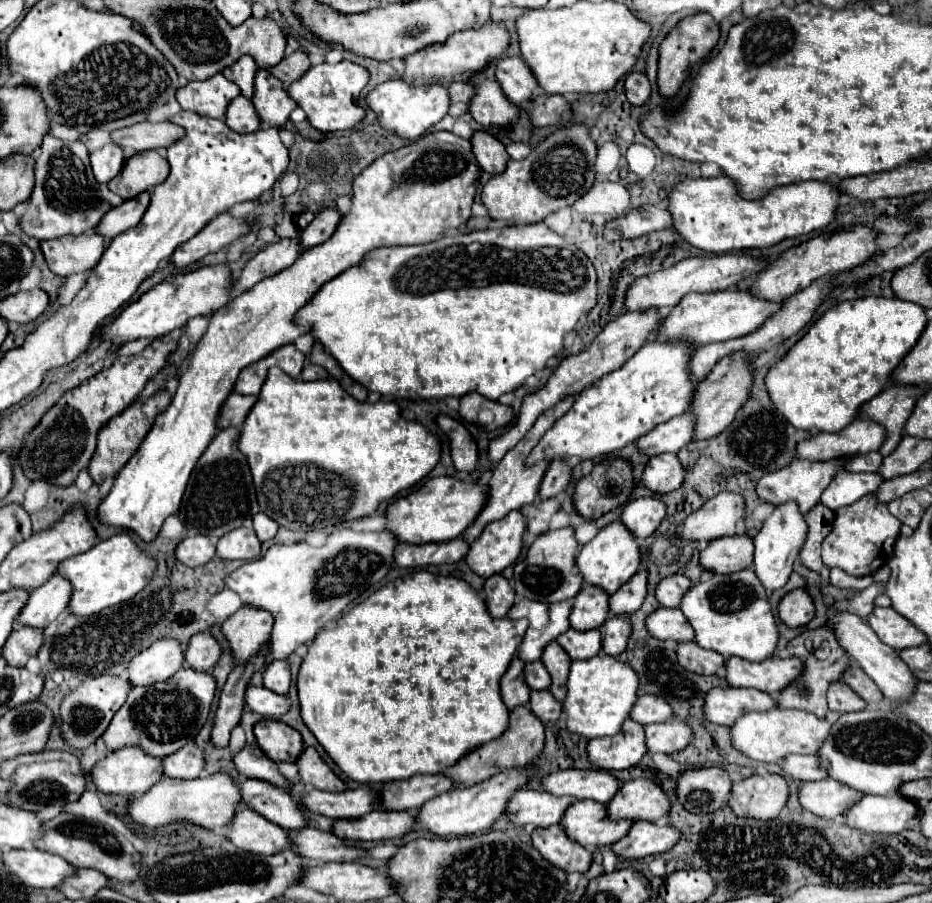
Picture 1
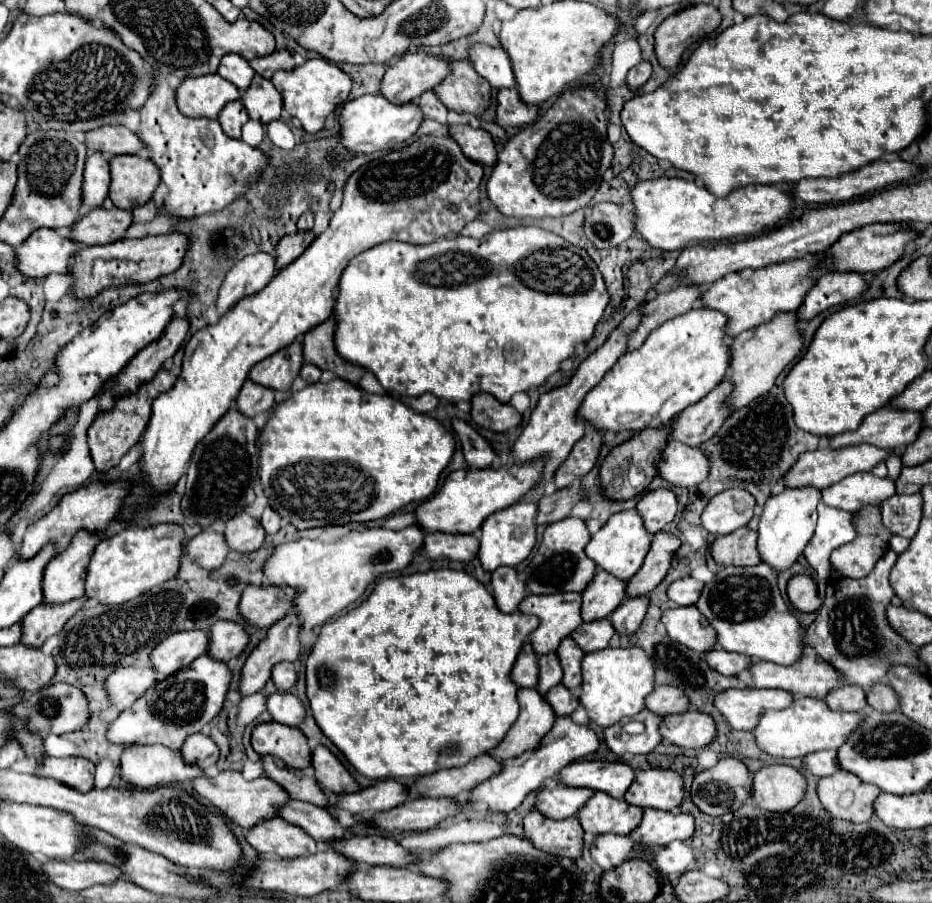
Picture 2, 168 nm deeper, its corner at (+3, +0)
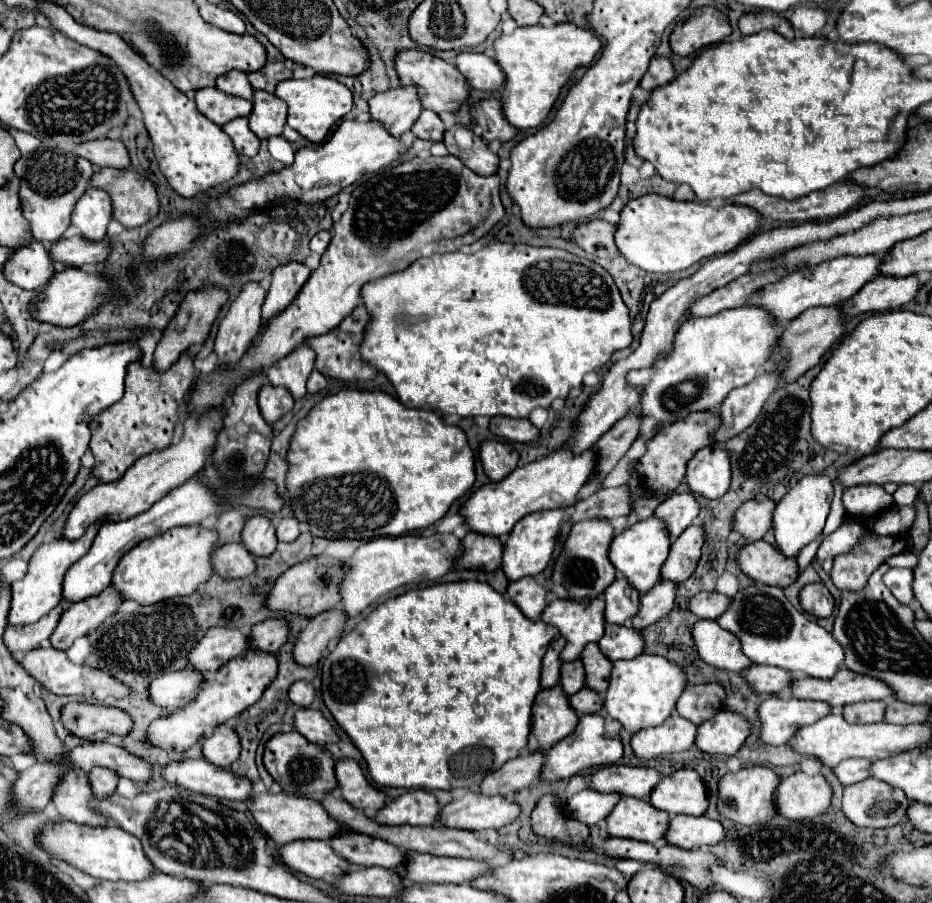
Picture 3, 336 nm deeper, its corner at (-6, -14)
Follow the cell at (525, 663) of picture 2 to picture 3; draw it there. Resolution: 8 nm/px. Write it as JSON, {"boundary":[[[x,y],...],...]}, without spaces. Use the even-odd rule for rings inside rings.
{"boundary":[[[549,646],[545,658],[543,658],[543,670],[541,670],[541,686],[543,688],[551,688],[559,682],[559,674],[561,674],[561,658],[559,658],[559,650],[555,646]]]}

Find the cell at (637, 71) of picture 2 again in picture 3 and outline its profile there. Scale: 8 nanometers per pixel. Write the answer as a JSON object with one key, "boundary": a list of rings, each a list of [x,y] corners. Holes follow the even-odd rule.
{"boundary":[[[655,54],[653,60],[651,60],[651,64],[649,64],[649,70],[641,78],[639,86],[645,88],[645,90],[653,90],[653,88],[657,88],[661,84],[671,82],[673,78],[675,78],[675,70],[673,70],[671,60],[665,58],[665,56],[657,56]]]}

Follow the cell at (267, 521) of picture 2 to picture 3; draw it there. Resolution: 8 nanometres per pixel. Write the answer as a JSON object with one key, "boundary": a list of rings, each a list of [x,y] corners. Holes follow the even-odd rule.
{"boundary":[[[283,518],[277,526],[279,542],[293,542],[299,536],[299,522],[295,518]]]}

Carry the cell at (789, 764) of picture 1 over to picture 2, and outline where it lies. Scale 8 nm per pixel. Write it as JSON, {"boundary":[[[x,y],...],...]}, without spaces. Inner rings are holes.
{"boundary":[[[820,750],[804,756],[804,766],[810,770],[814,776],[832,776],[838,770],[836,764],[836,750]]]}

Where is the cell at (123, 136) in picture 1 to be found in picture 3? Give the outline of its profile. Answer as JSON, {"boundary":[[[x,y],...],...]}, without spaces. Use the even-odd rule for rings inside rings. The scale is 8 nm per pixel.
{"boundary":[[[93,140],[89,144],[77,144],[73,152],[85,160],[91,160],[91,164],[97,164],[99,168],[127,168],[129,166],[129,154],[121,140]]]}

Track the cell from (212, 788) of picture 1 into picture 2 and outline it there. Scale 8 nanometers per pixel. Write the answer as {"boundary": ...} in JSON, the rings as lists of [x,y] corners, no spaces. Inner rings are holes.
{"boundary":[[[218,772],[216,776],[200,776],[192,780],[192,788],[198,796],[206,798],[230,824],[250,828],[264,818],[276,816],[276,808],[284,804],[290,796],[270,778],[262,776],[256,780],[246,780],[240,772]]]}

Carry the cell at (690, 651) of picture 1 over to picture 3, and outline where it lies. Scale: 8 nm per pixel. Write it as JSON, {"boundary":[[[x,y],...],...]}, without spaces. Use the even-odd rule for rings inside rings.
{"boundary":[[[753,664],[747,672],[745,672],[745,680],[751,684],[753,690],[757,692],[765,692],[765,694],[777,694],[785,688],[789,688],[791,684],[791,672],[777,668],[777,666],[759,666]]]}

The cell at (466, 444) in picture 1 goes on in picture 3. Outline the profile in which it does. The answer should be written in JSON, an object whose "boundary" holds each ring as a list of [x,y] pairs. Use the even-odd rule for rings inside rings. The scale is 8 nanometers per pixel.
{"boundary":[[[487,440],[481,444],[481,462],[485,474],[493,482],[501,482],[505,476],[509,476],[517,464],[519,464],[519,452],[507,442]]]}

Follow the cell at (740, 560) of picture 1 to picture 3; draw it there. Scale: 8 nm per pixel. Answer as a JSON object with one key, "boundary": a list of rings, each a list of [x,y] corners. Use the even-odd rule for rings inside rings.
{"boundary":[[[765,540],[749,542],[739,550],[737,562],[741,570],[753,578],[755,582],[763,582],[769,586],[791,586],[797,576],[797,560],[789,560],[787,556],[781,556],[775,546],[767,544]]]}

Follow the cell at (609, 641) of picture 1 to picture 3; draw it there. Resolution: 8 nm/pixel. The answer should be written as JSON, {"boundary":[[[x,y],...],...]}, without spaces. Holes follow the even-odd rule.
{"boundary":[[[661,580],[649,592],[645,592],[641,596],[641,608],[639,608],[637,616],[631,618],[633,628],[643,630],[645,626],[649,626],[649,624],[661,620],[665,614],[669,614],[669,610],[673,608],[673,602],[675,602],[675,592],[677,592],[677,584],[671,580]]]}

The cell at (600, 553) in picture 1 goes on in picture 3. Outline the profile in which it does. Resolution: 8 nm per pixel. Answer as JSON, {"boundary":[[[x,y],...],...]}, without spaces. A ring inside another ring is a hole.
{"boundary":[[[651,516],[615,536],[609,550],[609,560],[629,580],[629,584],[643,594],[661,580],[661,566],[669,556],[669,548],[671,548],[671,536],[669,530],[665,528],[665,522],[657,520],[657,516]]]}

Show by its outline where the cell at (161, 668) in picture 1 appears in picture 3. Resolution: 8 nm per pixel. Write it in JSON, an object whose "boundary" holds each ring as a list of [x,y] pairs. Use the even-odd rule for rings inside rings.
{"boundary":[[[211,628],[197,648],[189,654],[189,664],[199,672],[215,672],[231,658],[245,654],[249,636],[233,628]]]}

